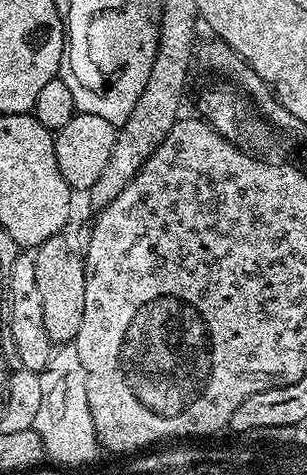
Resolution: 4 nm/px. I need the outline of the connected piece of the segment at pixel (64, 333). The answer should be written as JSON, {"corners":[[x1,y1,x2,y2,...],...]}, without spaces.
{"corners":[[63,234,50,237,50,241,35,248,33,256,34,277,37,278,38,294,41,296,42,321,45,322,47,336,56,345,75,342,85,309,83,256,79,250,76,252,64,238]]}

